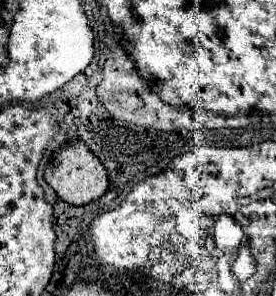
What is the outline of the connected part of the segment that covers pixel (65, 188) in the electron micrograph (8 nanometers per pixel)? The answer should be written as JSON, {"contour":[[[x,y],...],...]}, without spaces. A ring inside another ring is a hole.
{"contour":[[[75,143],[75,145],[59,149],[53,155],[53,161],[49,163],[49,167],[45,169],[45,181],[49,183],[49,187],[57,193],[61,201],[65,201],[67,205],[77,205],[77,207],[97,201],[109,187],[105,167],[83,143]]]}

